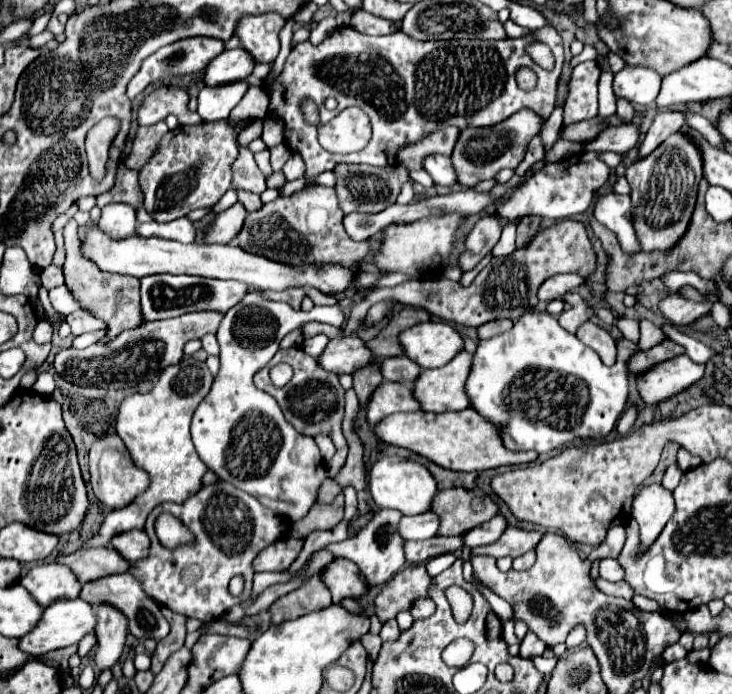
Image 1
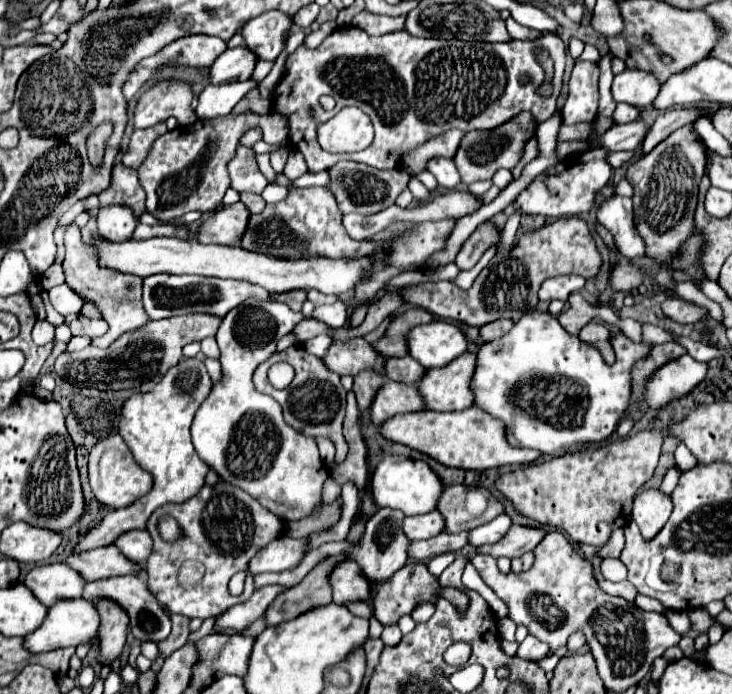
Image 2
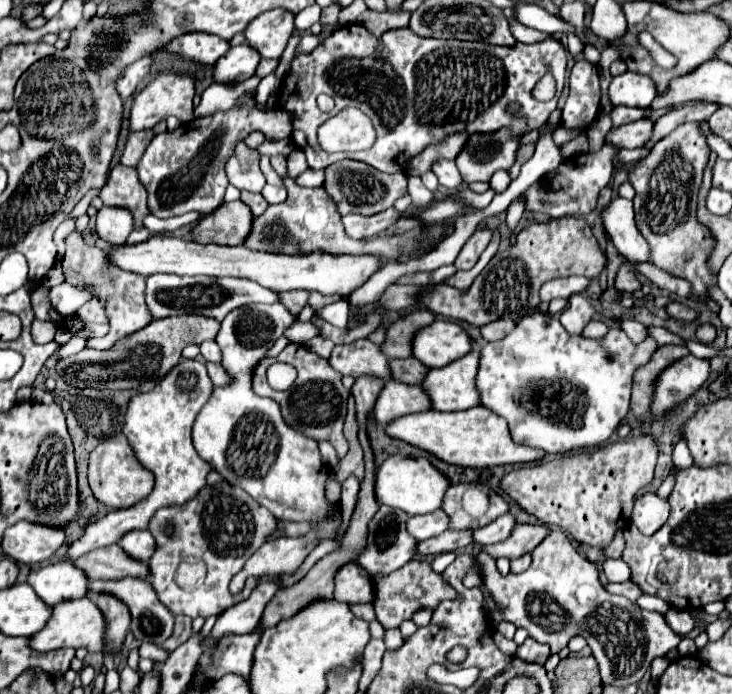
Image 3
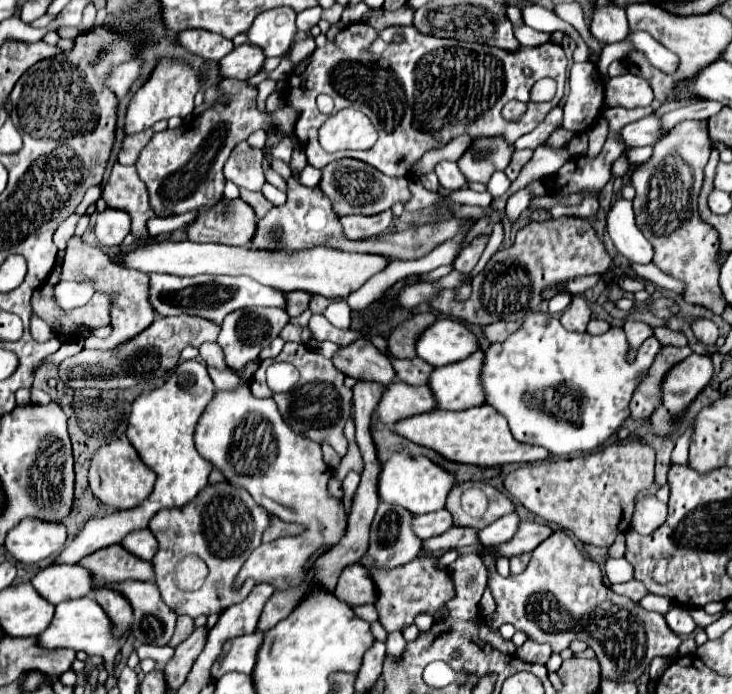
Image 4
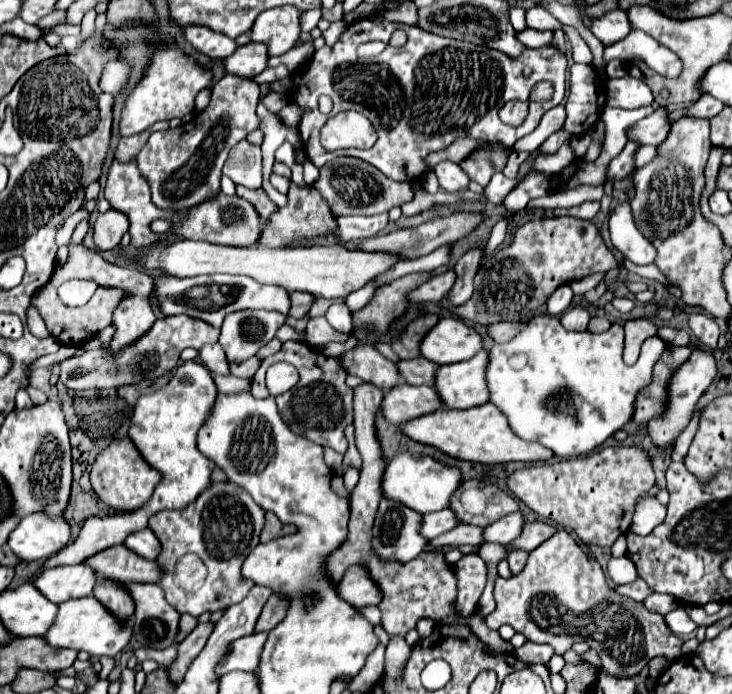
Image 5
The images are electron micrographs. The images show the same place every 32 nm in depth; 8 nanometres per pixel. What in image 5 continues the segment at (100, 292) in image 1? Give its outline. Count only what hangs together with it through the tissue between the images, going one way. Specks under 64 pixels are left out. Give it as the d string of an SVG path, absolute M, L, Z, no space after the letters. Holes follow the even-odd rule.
M70 244L68 248L70 248L68 260L66 260L64 266L55 269L50 280L51 284L58 287L65 280L92 278L100 288L120 288L120 290L126 292L126 298L120 300L120 304L116 306L116 310L112 314L112 324L116 328L112 340L110 342L100 342L98 338L92 338L84 344L84 348L86 350L90 350L90 348L110 348L110 350L116 352L118 348L124 348L126 344L132 344L134 340L138 340L138 336L142 336L142 332L146 332L146 328L150 328L150 324L154 324L154 320L156 320L154 312L152 312L152 306L150 306L152 278L146 272L136 270L132 266L112 264L106 258L102 258L102 254L98 250L86 248L84 244Z

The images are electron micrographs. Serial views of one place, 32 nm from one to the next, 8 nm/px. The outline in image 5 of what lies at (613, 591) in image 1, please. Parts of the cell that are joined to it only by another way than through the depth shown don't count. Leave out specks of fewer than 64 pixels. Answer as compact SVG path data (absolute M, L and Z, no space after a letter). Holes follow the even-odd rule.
M634 580L634 582L622 584L622 586L614 586L614 590L620 592L622 596L628 596L628 598L636 600L636 602L642 602L650 594L650 588L646 588L644 580Z

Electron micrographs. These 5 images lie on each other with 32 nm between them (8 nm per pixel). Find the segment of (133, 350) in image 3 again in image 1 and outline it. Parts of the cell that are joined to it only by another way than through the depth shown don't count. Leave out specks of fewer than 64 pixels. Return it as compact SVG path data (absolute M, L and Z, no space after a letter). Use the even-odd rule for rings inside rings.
M192 312L170 320L146 322L138 328L124 330L108 342L98 342L88 348L62 348L54 358L56 372L78 386L96 388L136 388L140 382L156 380L170 364L178 364L184 356L184 344L192 338L202 338L208 332L216 332L222 320L220 312Z

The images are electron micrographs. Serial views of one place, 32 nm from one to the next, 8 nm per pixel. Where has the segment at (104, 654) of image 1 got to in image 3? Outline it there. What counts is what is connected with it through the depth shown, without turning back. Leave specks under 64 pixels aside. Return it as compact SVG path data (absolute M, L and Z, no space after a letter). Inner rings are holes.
M98 594L92 596L94 604L100 608L102 616L104 616L104 638L106 638L106 652L110 654L120 654L124 638L128 634L128 626L130 626L130 612L128 608L114 600L114 596L106 596L106 594Z

